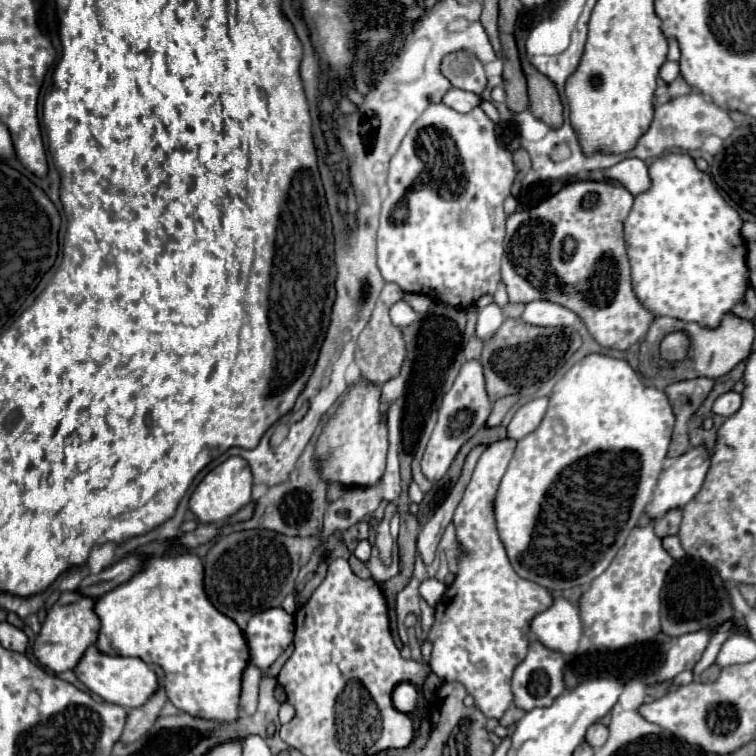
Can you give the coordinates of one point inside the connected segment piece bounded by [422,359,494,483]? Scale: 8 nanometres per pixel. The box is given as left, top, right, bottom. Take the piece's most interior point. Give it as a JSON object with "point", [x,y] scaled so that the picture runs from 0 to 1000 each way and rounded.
{"point":[615,540]}

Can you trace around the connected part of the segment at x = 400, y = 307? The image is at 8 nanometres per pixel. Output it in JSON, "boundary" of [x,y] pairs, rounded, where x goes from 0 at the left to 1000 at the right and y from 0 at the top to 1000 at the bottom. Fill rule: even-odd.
{"boundary":[[[524,398],[516,406],[516,422],[519,422],[521,430],[537,433],[537,430],[548,427],[548,411],[545,411],[545,406],[537,398]]]}

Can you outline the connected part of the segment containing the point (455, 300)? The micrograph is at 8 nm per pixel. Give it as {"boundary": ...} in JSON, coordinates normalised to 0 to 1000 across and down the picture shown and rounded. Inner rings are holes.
{"boundary":[[[587,136],[569,139],[561,147],[561,152],[542,168],[532,192],[526,194],[526,200],[516,210],[516,229],[513,229],[516,258],[505,269],[503,303],[500,303],[500,353],[503,353],[505,366],[511,372],[526,374],[532,380],[532,385],[537,385],[537,388],[558,388],[558,390],[571,393],[574,398],[582,398],[582,401],[590,401],[598,406],[608,406],[608,409],[619,409],[616,403],[624,403],[638,390],[653,390],[656,380],[661,377],[661,340],[667,332],[664,319],[667,319],[667,308],[669,308],[667,306],[669,303],[667,300],[667,292],[669,292],[667,263],[675,258],[675,247],[677,247],[680,234],[683,234],[683,224],[677,218],[677,202],[659,192],[653,163],[643,155],[643,149],[635,142],[624,144],[622,149],[606,149]]]}

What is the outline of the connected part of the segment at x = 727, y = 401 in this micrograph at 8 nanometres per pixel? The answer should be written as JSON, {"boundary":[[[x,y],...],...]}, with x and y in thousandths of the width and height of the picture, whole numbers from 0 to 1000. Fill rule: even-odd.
{"boundary":[[[963,517],[947,528],[942,544],[950,549],[958,549],[958,552],[966,552],[968,546],[974,546],[979,541],[979,536],[981,536],[981,520]]]}

